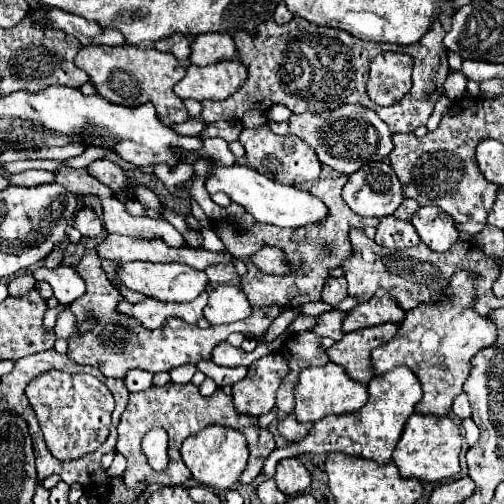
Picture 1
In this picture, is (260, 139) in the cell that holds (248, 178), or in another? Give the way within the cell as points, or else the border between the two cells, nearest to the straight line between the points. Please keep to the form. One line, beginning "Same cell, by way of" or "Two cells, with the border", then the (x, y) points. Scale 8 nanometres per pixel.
Two cells, with the border (243, 162), (257, 170), (259, 174), (264, 174), (268, 179), (295, 187)

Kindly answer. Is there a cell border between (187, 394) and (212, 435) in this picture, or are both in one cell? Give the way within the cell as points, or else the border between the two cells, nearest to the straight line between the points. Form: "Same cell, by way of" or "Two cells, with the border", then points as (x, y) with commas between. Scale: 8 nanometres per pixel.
Two cells, with the border (185, 464), (181, 458), (181, 444), (185, 441), (185, 438), (198, 434), (207, 426), (221, 425), (234, 428), (246, 438), (249, 451)

